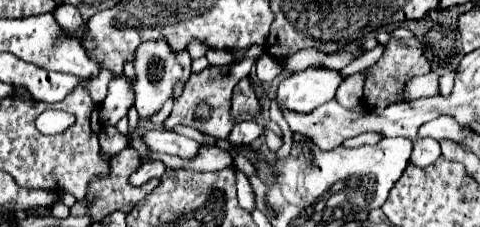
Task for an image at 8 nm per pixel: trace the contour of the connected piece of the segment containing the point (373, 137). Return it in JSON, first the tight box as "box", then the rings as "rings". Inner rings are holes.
{"box":[342,132,383,148],"rings":[[[366,132],[356,136],[355,138],[351,138],[346,140],[342,145],[346,148],[354,148],[363,145],[375,145],[383,138],[382,135],[375,132]]]}

